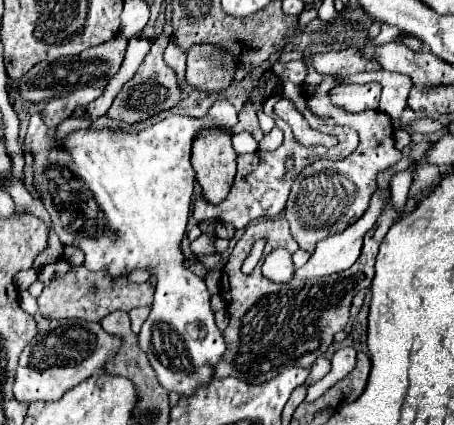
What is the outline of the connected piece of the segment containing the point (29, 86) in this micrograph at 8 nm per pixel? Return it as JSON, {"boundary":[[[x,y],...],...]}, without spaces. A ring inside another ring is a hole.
{"boundary":[[[116,35],[110,41],[104,41],[100,45],[94,45],[86,51],[82,51],[80,55],[74,57],[62,57],[54,63],[38,63],[36,67],[32,67],[32,71],[24,77],[18,79],[20,83],[20,93],[22,97],[26,97],[28,101],[36,103],[42,99],[52,99],[52,97],[60,97],[68,91],[74,89],[82,89],[82,87],[94,87],[94,89],[106,89],[108,79],[112,79],[112,75],[116,75],[116,71],[120,69],[120,63],[124,59],[124,47],[128,47],[128,37]]]}

